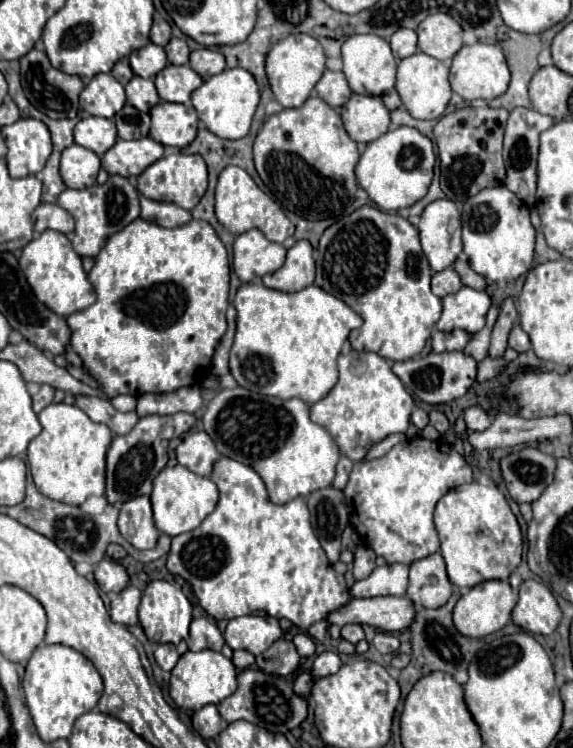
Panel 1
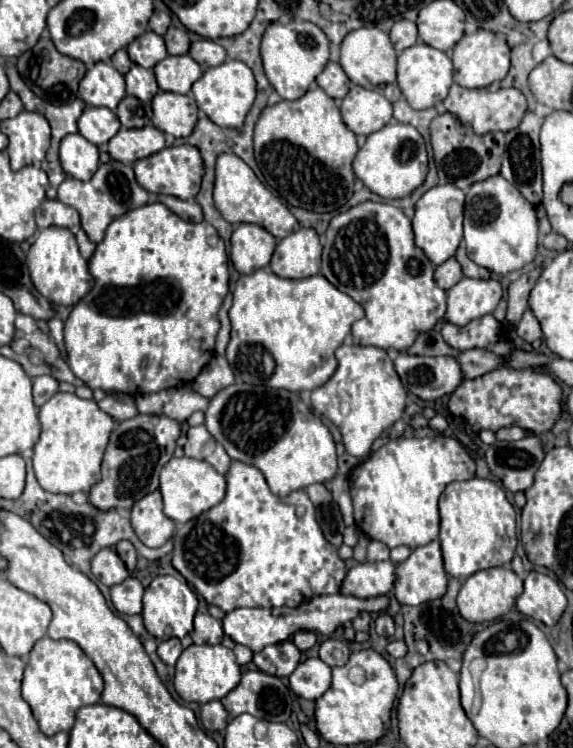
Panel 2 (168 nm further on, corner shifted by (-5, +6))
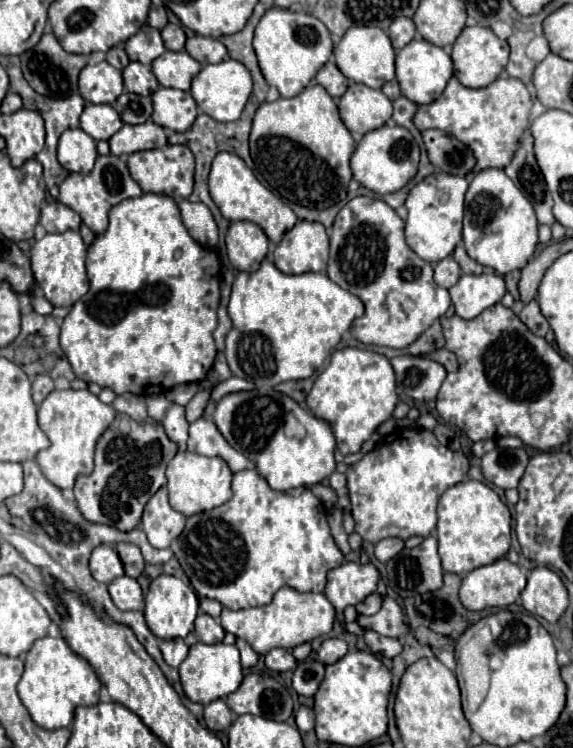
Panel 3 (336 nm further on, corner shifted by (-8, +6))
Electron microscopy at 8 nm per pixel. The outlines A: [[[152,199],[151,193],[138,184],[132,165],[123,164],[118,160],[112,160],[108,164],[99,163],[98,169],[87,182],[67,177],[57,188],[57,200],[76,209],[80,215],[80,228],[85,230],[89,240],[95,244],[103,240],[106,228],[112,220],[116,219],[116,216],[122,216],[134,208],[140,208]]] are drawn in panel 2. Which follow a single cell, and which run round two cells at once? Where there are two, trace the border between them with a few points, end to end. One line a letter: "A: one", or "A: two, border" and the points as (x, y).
A: one

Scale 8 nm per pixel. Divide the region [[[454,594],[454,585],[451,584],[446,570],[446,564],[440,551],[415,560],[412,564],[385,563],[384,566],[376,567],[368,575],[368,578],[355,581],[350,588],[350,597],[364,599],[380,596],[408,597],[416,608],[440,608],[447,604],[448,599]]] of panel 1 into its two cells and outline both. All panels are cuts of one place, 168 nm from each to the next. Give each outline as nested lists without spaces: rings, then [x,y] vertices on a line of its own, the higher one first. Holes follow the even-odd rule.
[[[440,551],[410,564],[407,595],[416,608],[440,608],[454,594]]]
[[[385,563],[384,566],[374,568],[368,578],[355,581],[350,588],[350,597],[406,596],[409,571],[408,564]]]

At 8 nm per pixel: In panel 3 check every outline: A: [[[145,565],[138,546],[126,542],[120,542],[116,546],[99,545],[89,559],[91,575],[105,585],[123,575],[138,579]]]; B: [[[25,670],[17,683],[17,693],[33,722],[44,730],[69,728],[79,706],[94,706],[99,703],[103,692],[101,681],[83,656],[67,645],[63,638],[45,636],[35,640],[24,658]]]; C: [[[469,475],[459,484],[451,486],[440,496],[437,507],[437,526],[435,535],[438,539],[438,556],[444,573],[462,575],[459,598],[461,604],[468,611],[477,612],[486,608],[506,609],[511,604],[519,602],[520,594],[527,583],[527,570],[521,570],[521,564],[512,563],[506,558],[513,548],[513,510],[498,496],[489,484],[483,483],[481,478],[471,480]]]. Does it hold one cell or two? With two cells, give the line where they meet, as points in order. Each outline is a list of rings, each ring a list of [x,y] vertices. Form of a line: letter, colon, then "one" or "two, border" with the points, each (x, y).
A: two, border (115, 546), (120, 560), (125, 574)
B: one
C: two, border (505, 558), (501, 557), (487, 565), (475, 567), (463, 576)

